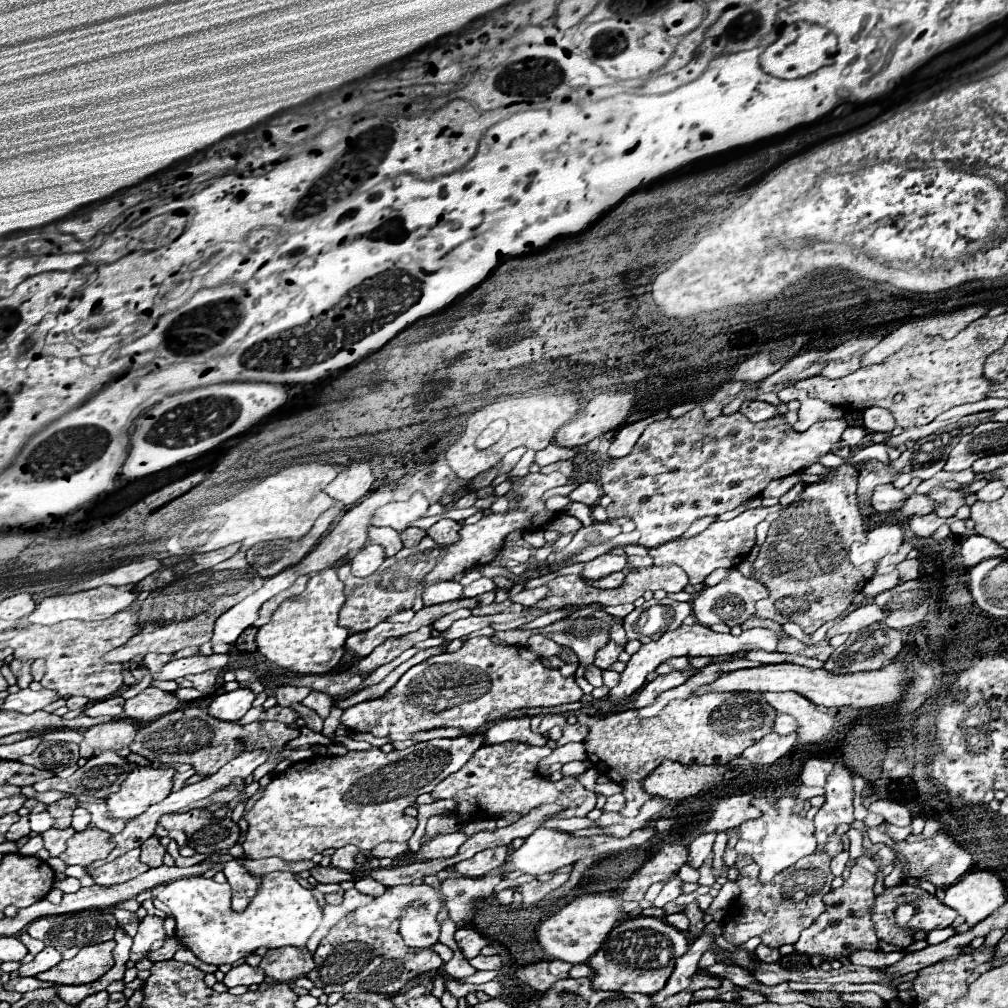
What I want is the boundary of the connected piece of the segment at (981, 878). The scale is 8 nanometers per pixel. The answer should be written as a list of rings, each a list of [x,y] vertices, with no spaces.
[[[969,871],[945,891],[945,905],[963,915],[971,927],[989,917],[1005,899],[1005,887],[991,871]]]

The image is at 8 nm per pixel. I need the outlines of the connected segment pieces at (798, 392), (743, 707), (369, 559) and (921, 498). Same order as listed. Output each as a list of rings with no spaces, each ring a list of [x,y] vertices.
[[[785,387],[785,389],[779,391],[779,399],[785,401],[785,403],[789,403],[793,399],[803,401],[803,399],[807,399],[807,391],[805,389],[797,389],[797,387]]]
[[[739,691],[739,693],[705,693],[701,697],[677,699],[665,707],[665,713],[659,713],[649,719],[639,719],[633,711],[625,711],[625,713],[609,715],[599,721],[591,719],[587,715],[581,715],[581,723],[589,725],[589,729],[591,729],[587,735],[587,759],[595,765],[597,771],[599,771],[599,763],[601,763],[601,767],[605,767],[605,771],[599,771],[599,773],[607,775],[611,781],[615,781],[623,787],[623,795],[625,795],[627,803],[619,813],[625,817],[637,817],[641,805],[651,799],[651,795],[645,793],[645,789],[639,783],[647,775],[651,775],[653,769],[657,769],[663,761],[669,759],[669,761],[677,761],[683,765],[713,765],[713,763],[727,765],[733,759],[737,759],[747,747],[751,747],[761,737],[771,733],[775,717],[777,717],[777,711],[763,697],[759,701],[757,695]]]
[[[365,545],[351,557],[351,573],[355,577],[369,577],[385,561],[385,551],[379,545]]]
[[[913,493],[907,497],[907,501],[893,511],[897,517],[913,517],[913,515],[927,515],[933,511],[933,499],[929,495]]]

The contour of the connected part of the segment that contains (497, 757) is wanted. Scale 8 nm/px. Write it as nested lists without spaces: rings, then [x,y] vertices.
[[[501,743],[501,745],[483,745],[463,767],[461,771],[443,779],[431,793],[433,799],[453,799],[457,803],[457,815],[461,821],[471,819],[489,819],[499,817],[501,813],[513,811],[527,815],[533,807],[543,803],[559,803],[565,810],[555,818],[585,817],[595,809],[595,793],[587,791],[574,776],[564,776],[560,781],[549,781],[537,773],[537,763],[545,759],[545,747],[533,747],[525,743]]]

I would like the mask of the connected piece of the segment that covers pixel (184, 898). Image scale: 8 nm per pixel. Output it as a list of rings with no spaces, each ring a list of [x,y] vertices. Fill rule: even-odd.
[[[273,871],[261,877],[257,897],[245,907],[245,911],[235,913],[231,909],[231,887],[229,883],[217,883],[203,875],[183,877],[167,885],[165,891],[157,895],[177,921],[175,937],[203,963],[223,965],[235,963],[241,957],[257,951],[259,947],[277,949],[285,945],[305,947],[307,939],[319,927],[323,911],[315,895],[301,887],[293,873]]]

